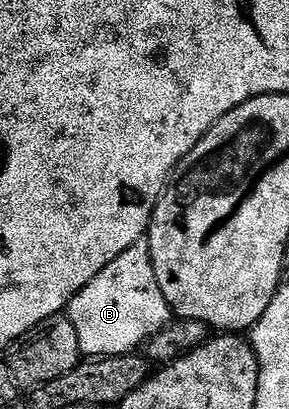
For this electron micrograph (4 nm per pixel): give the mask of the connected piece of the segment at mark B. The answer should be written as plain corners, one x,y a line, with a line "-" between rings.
141,240
134,243
130,248
126,248
126,252
122,252
122,256
118,256
110,264
106,264
106,268
102,268
102,272
98,272
98,276
94,276
94,280
90,280
90,284
86,284
72,297
72,301
66,307
66,316
74,324
80,353
88,360
117,358
123,354
139,351
149,338
153,338
159,330
169,325
173,321
174,315
162,296
162,290
158,288
147,241

